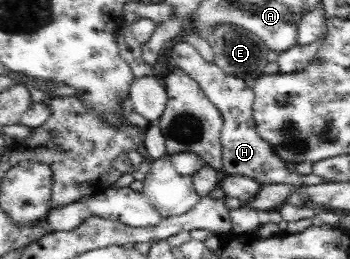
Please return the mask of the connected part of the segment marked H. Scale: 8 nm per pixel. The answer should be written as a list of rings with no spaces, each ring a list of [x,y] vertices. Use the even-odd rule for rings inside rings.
[[[185,41],[174,44],[174,62],[178,69],[192,77],[206,98],[218,109],[223,123],[220,131],[219,141],[221,148],[220,171],[226,176],[238,178],[247,176],[252,180],[266,184],[285,184],[286,186],[312,186],[328,183],[328,179],[320,177],[312,172],[302,175],[298,171],[290,171],[286,167],[286,161],[274,154],[272,145],[258,134],[253,117],[253,90],[244,83],[244,79],[226,75],[216,64],[202,59],[198,51]]]

